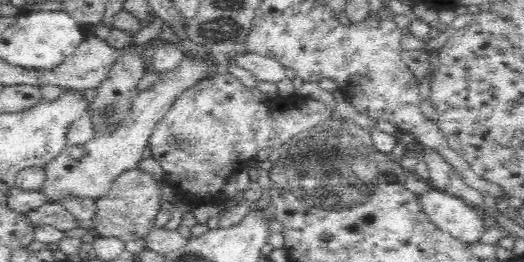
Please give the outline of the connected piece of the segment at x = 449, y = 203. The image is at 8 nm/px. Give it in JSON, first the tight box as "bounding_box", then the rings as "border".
{"bounding_box":[415,187,487,242],"border":[[[431,187],[424,193],[415,194],[415,197],[434,225],[463,242],[476,242],[487,228],[481,210],[465,204],[464,200],[447,191]]]}

